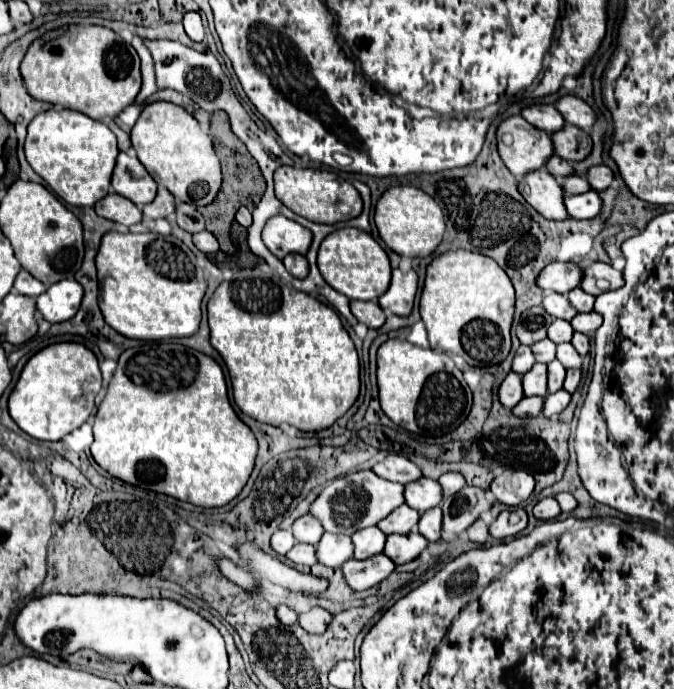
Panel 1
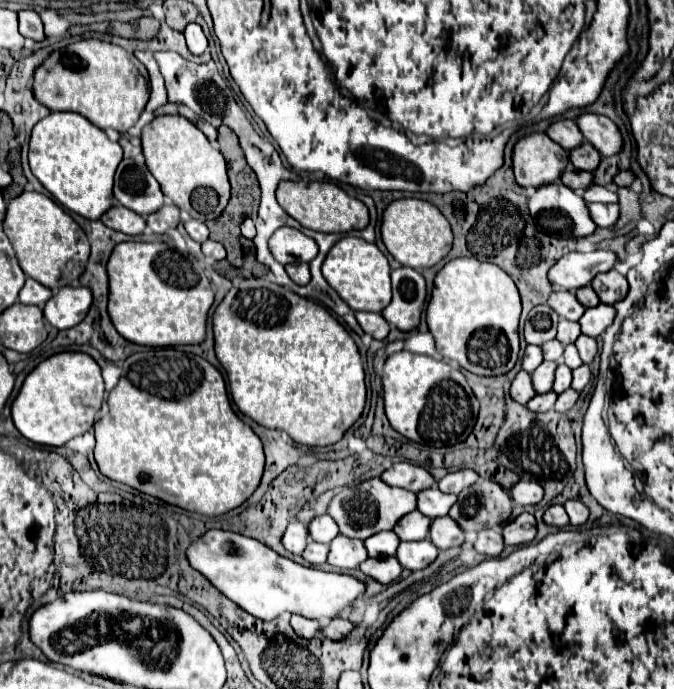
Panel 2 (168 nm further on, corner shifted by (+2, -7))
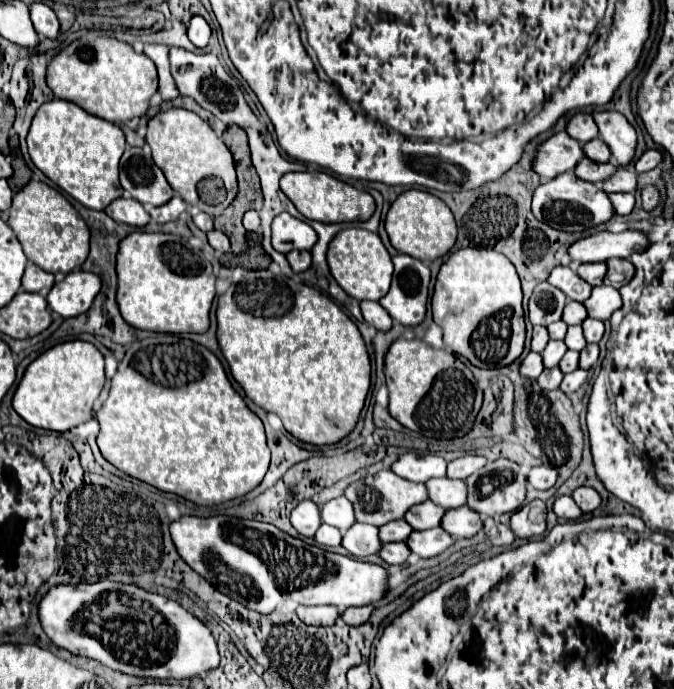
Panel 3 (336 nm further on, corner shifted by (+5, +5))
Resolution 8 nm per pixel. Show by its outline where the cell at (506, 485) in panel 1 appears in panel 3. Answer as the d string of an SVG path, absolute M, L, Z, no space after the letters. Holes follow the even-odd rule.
M538 466L532 468L528 472L528 486L536 488L536 490L548 490L554 486L558 472L554 468L546 468L546 466Z

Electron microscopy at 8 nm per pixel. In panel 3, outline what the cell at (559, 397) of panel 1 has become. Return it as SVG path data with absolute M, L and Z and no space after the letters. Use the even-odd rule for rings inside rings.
M580 368L574 370L572 374L566 374L564 380L562 380L562 384L560 384L560 390L570 396L572 392L576 392L576 390L582 386L582 382L586 380L586 376L588 376L588 374L586 374L584 370L580 370Z

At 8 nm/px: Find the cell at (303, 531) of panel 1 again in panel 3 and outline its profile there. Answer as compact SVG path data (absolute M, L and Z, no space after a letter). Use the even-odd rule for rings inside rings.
M340 496L320 508L320 518L324 524L336 526L340 532L346 532L354 524L354 510L352 504L344 500L344 496Z

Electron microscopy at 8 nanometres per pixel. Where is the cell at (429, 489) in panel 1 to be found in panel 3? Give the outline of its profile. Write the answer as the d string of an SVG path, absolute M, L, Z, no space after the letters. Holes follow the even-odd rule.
M436 478L436 480L428 480L426 488L428 488L428 500L440 504L446 510L466 504L466 484L464 484L464 480Z

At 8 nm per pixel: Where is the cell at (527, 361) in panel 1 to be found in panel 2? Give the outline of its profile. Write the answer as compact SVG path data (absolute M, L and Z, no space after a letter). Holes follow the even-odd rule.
M533 344L527 346L525 358L523 358L523 370L533 372L541 362L543 362L543 350L541 350L541 346L533 346Z

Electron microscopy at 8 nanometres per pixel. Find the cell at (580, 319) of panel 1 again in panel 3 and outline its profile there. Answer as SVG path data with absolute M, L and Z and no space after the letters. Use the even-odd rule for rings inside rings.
M606 284L596 286L592 290L592 296L588 300L584 300L584 306L586 306L586 312L590 318L608 320L612 316L612 312L622 306L620 292L612 286L606 286Z

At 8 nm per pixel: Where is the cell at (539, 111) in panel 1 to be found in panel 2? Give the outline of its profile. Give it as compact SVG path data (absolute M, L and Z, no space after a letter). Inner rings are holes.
M557 120L547 128L547 136L551 136L551 140L561 144L565 150L573 150L585 142L575 120Z

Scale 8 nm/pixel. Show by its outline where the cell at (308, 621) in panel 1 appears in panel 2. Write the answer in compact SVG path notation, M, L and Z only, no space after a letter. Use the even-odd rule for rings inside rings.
M335 618L329 626L323 628L321 634L327 636L327 638L331 638L331 640L343 640L353 628L355 628L353 622L349 622L349 620L341 620L341 618Z

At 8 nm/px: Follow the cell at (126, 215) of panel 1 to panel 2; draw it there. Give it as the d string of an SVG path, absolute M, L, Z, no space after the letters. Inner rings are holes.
M113 206L109 208L103 216L101 216L101 222L107 226L107 228L113 228L113 230L119 230L123 234L129 234L129 236L137 236L145 230L145 218L139 216L137 212L125 208L125 206Z

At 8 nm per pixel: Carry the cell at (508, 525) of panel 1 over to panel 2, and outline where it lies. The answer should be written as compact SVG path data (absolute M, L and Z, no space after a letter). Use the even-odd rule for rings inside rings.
M523 512L503 528L503 538L507 546L529 544L533 542L535 534L537 534L537 522L535 522L535 516L529 512Z

